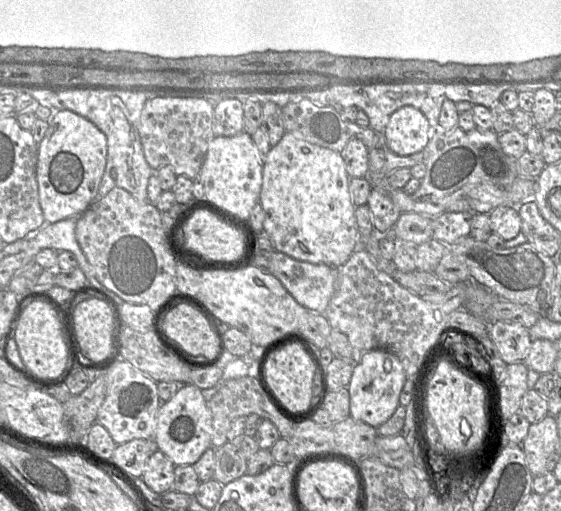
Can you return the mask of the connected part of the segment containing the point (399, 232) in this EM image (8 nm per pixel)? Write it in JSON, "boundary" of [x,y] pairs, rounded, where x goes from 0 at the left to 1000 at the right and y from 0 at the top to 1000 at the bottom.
{"boundary":[[[718,415],[692,458],[711,474],[749,479],[770,466],[770,429],[740,415]]]}

